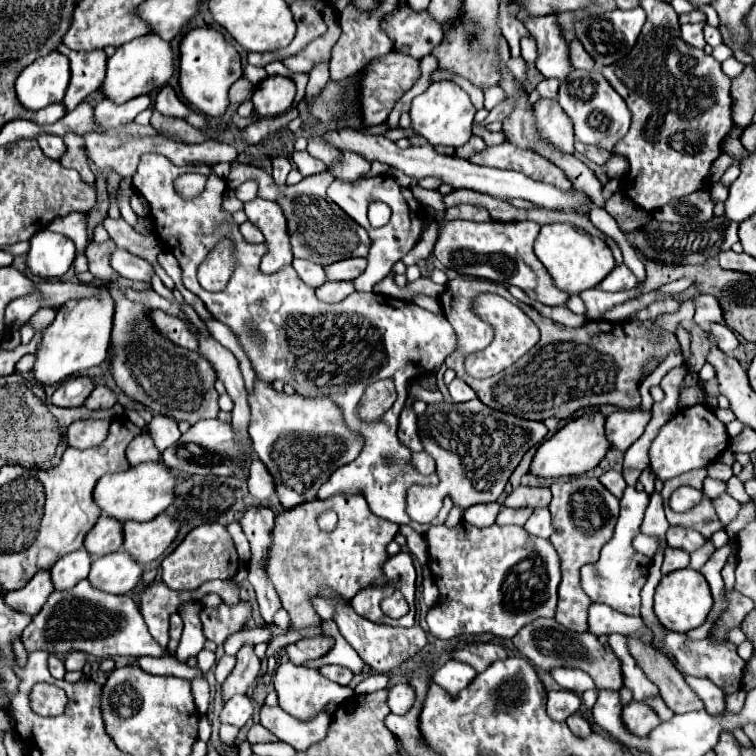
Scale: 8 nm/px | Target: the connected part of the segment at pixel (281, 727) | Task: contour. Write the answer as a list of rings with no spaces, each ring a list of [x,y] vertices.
[[[264,705],[260,709],[260,719],[268,731],[272,731],[280,741],[292,745],[296,751],[306,751],[312,743],[324,739],[332,721],[328,713],[322,713],[312,721],[298,721],[278,705],[276,707]]]

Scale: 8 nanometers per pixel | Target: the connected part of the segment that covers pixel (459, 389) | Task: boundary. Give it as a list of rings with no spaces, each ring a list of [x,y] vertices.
[[[458,377],[448,385],[448,391],[450,391],[450,395],[456,403],[464,403],[464,401],[470,401],[470,399],[476,397],[476,393]]]

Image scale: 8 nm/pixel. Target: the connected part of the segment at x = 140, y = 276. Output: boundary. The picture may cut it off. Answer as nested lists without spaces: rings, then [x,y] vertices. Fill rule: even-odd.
[[[116,249],[112,253],[112,267],[126,279],[132,279],[132,281],[146,281],[150,283],[152,275],[154,275],[154,267],[142,259],[142,257],[136,257],[124,249]]]

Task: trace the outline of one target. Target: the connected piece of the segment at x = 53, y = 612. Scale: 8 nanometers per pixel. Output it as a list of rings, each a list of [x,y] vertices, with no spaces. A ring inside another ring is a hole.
[[[88,579],[80,581],[68,591],[54,591],[42,611],[34,615],[32,623],[24,629],[22,643],[26,651],[48,651],[60,657],[68,655],[70,651],[84,651],[86,655],[98,659],[116,655],[168,655],[168,651],[152,639],[138,611],[138,605],[128,595],[110,595],[104,591],[96,591]]]

